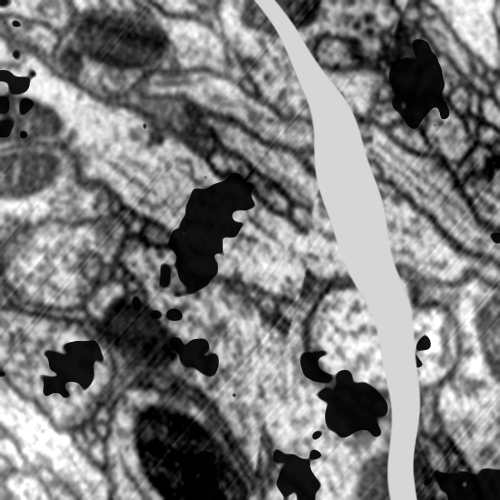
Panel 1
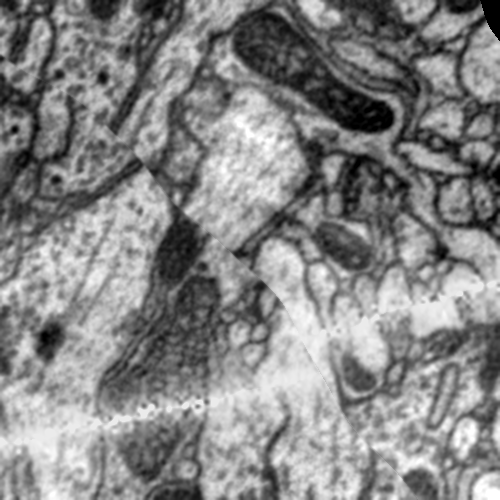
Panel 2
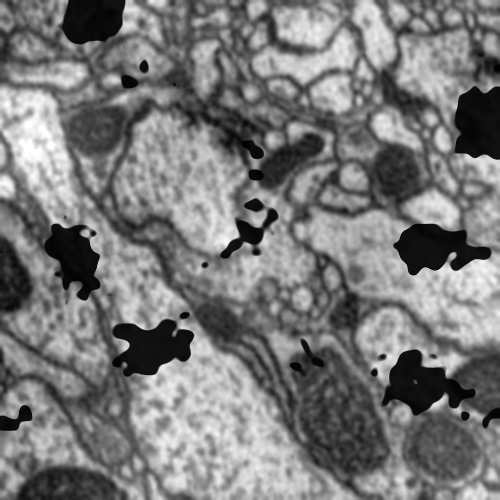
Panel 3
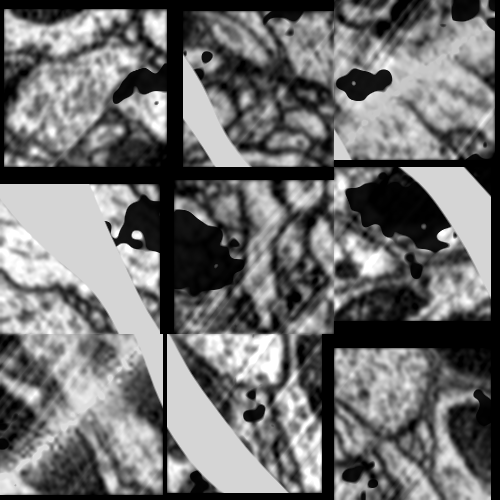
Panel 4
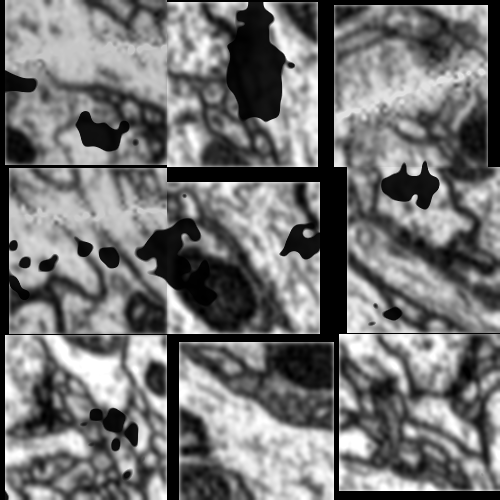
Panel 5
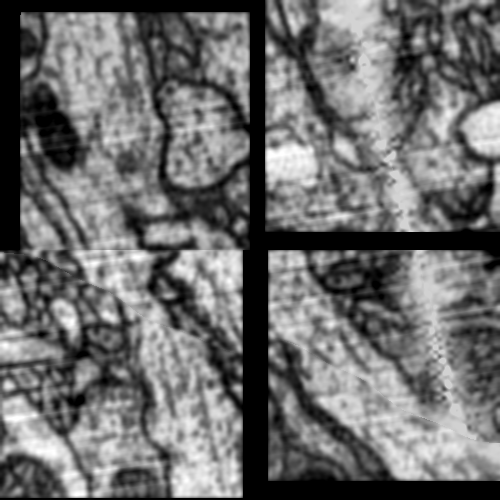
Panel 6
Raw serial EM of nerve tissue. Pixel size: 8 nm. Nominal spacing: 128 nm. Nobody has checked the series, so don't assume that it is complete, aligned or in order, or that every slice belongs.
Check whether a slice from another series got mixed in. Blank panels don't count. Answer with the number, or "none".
none

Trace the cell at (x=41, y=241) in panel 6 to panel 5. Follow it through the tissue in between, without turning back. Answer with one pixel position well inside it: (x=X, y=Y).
(x=99, y=185)

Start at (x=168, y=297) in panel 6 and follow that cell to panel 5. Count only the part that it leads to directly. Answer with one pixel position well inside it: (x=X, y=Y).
(x=147, y=25)

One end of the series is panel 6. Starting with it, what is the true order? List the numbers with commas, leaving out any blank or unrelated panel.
6, 5, 1, 4, 2, 3

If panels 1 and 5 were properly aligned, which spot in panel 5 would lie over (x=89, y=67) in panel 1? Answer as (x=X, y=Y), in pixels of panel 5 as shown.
(x=267, y=388)

